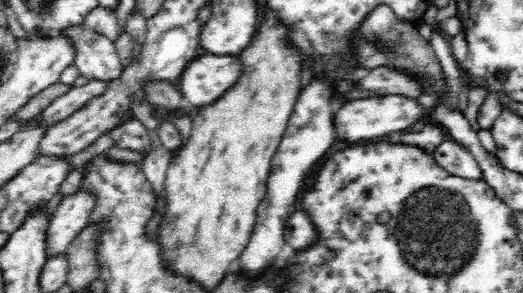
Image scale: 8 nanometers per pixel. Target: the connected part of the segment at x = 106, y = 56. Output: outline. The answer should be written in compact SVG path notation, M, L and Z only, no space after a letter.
M72 24L58 32L73 48L73 64L89 80L114 80L123 73L114 42L84 24Z

